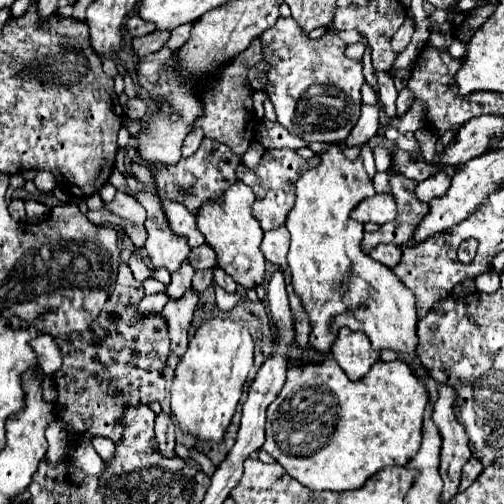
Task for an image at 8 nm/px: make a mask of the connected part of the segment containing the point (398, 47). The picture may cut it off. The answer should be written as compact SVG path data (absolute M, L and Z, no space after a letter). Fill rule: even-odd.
M406 14L404 24L402 24L402 26L396 30L396 34L392 36L392 48L394 48L394 52L400 54L400 52L408 46L412 34L414 34L414 20L412 20L412 14Z

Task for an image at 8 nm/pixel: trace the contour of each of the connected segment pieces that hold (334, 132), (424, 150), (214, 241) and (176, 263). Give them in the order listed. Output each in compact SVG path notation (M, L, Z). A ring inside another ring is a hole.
M278 18L278 22L260 36L264 62L268 64L268 82L266 92L274 106L276 120L290 134L306 142L344 142L360 116L362 104L362 62L348 58L344 40L326 32L322 38L312 40L296 24L294 18ZM312 86L324 86L326 94L308 96ZM306 100L306 102L302 102Z
M418 129L414 133L414 137L420 145L420 150L424 158L426 158L428 162L432 162L437 153L435 148L437 138L431 132L425 129Z
M234 184L224 192L224 196L212 204L202 204L198 212L198 228L206 236L206 244L216 252L218 266L232 276L232 280L242 288L256 288L264 282L266 258L260 250L262 228L252 216L250 208L254 204L254 192L246 184Z
M138 192L134 198L146 210L144 226L146 226L148 238L146 238L144 248L148 250L152 264L156 268L164 266L168 272L174 272L188 258L190 248L188 248L186 240L182 236L176 236L170 230L164 210L160 206L160 200L156 200L154 192Z

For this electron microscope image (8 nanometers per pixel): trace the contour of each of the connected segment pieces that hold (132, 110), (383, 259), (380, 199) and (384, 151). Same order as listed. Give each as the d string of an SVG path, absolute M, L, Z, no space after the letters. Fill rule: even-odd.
M132 98L132 100L128 100L126 110L124 110L124 116L126 116L126 118L140 120L140 118L144 118L144 114L146 114L146 104L144 104L140 98Z
M380 244L380 246L372 248L370 256L372 256L376 262L380 262L380 264L384 264L384 266L388 266L388 268L394 268L394 266L400 262L400 258L402 258L402 250L400 250L400 246L396 246L396 244Z
M376 194L368 200L362 200L350 214L352 214L350 216L352 220L362 222L362 224L392 222L392 218L396 218L396 202L392 194Z
M384 146L374 148L374 162L376 162L376 172L388 172L392 160L392 152Z

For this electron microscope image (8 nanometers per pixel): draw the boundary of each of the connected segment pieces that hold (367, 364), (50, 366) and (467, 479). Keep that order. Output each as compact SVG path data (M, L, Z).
M340 328L336 342L332 346L332 356L346 372L350 380L360 380L378 360L378 352L372 350L368 336L364 332L352 332L348 328Z
M40 334L30 342L30 346L36 352L36 360L38 360L38 366L42 368L42 372L52 376L58 370L58 366L62 364L56 340L50 334Z
M468 460L466 462L466 466L462 468L462 482L460 482L460 492L462 492L462 488L468 488L474 480L476 480L476 476L482 472L482 464L478 464L478 460Z

